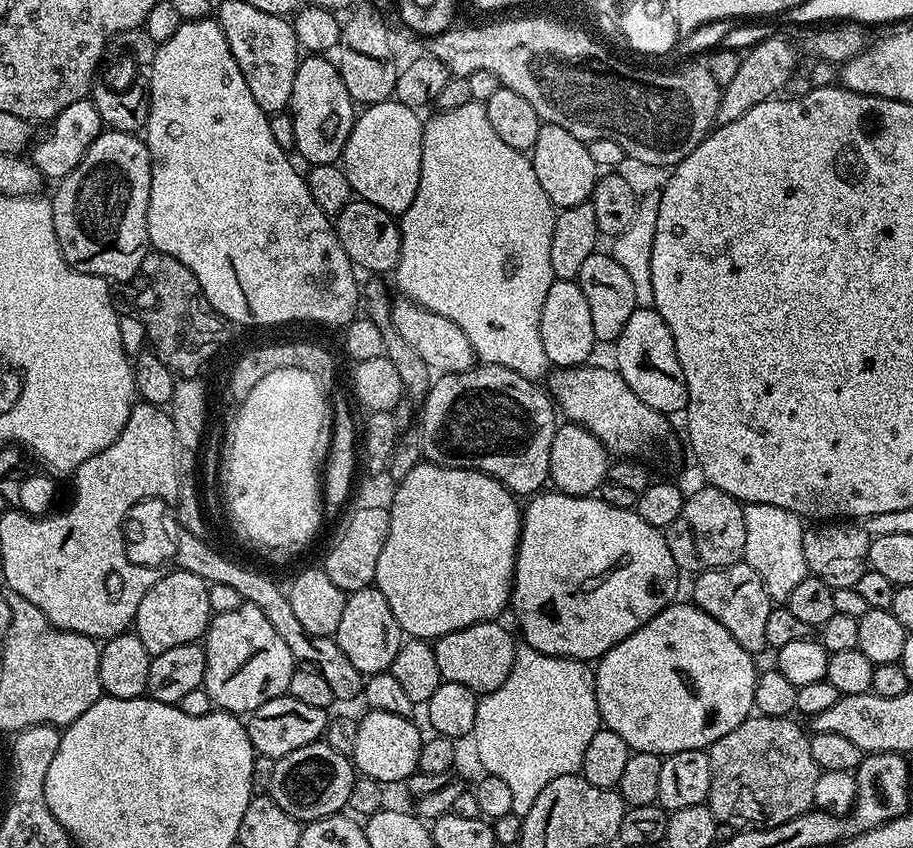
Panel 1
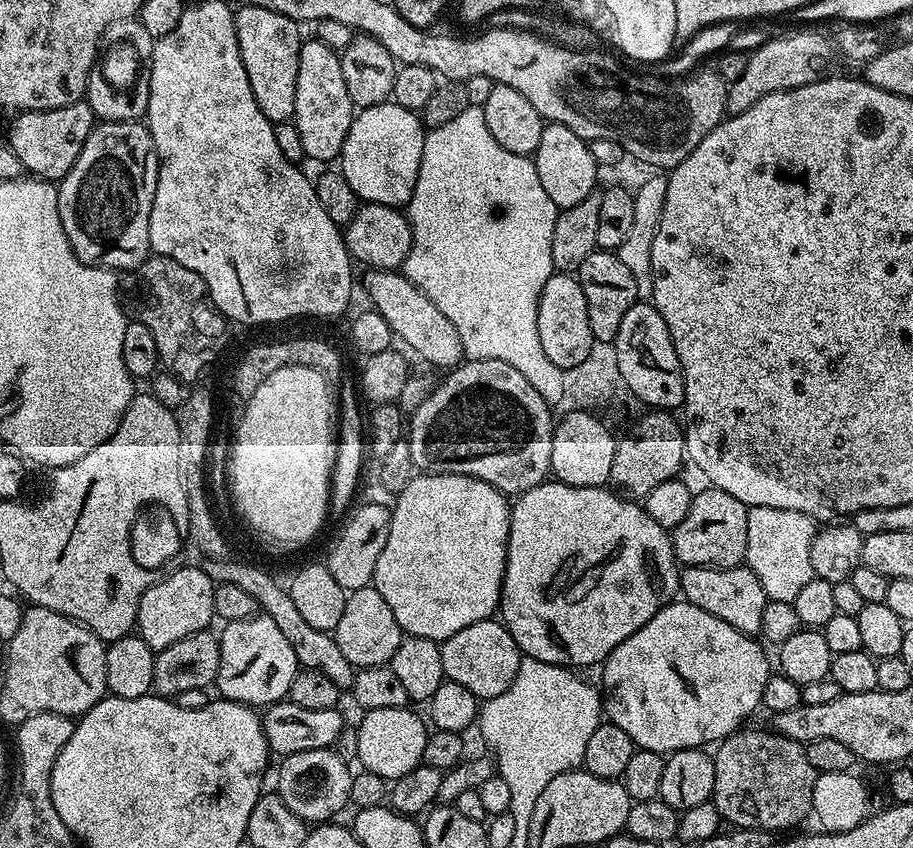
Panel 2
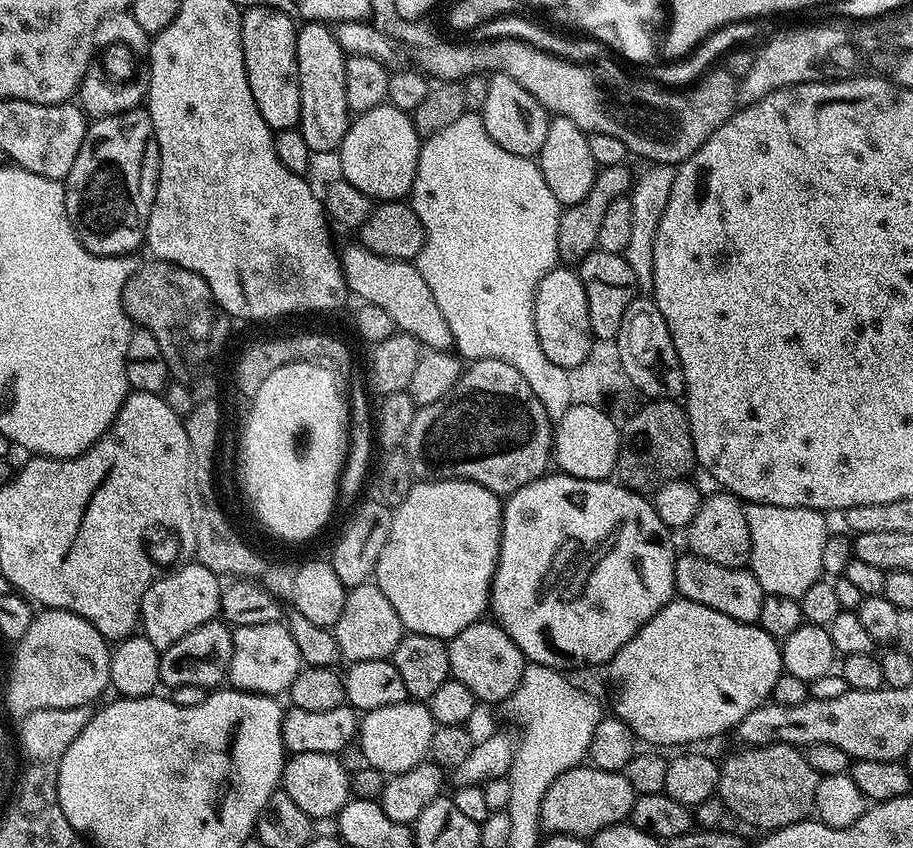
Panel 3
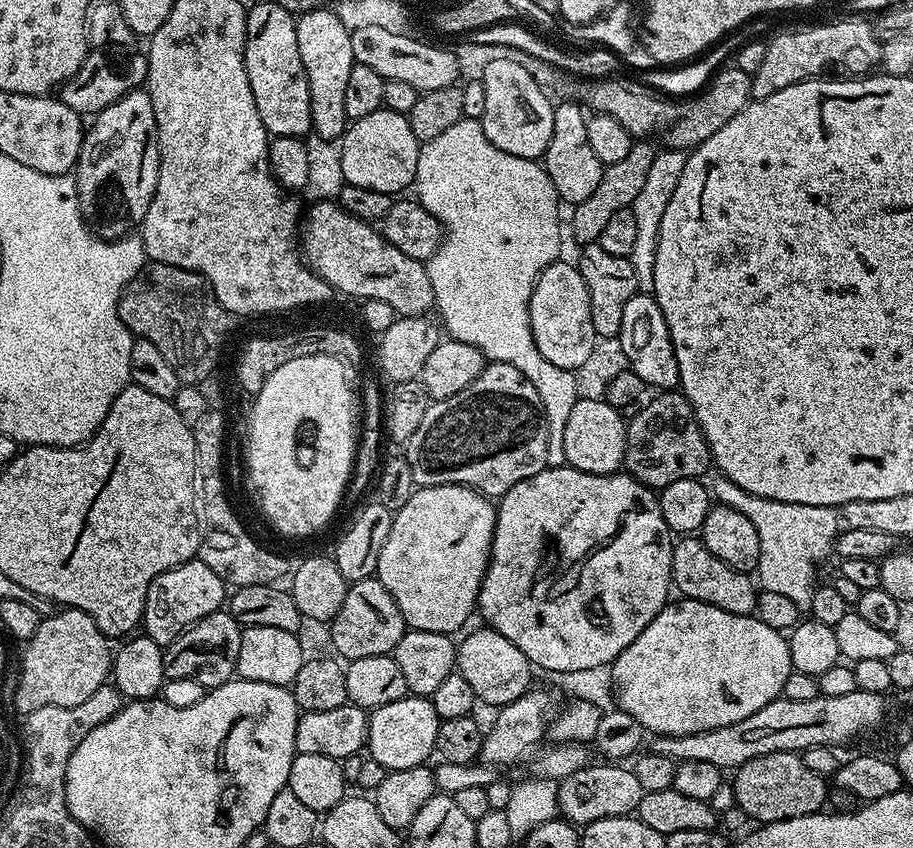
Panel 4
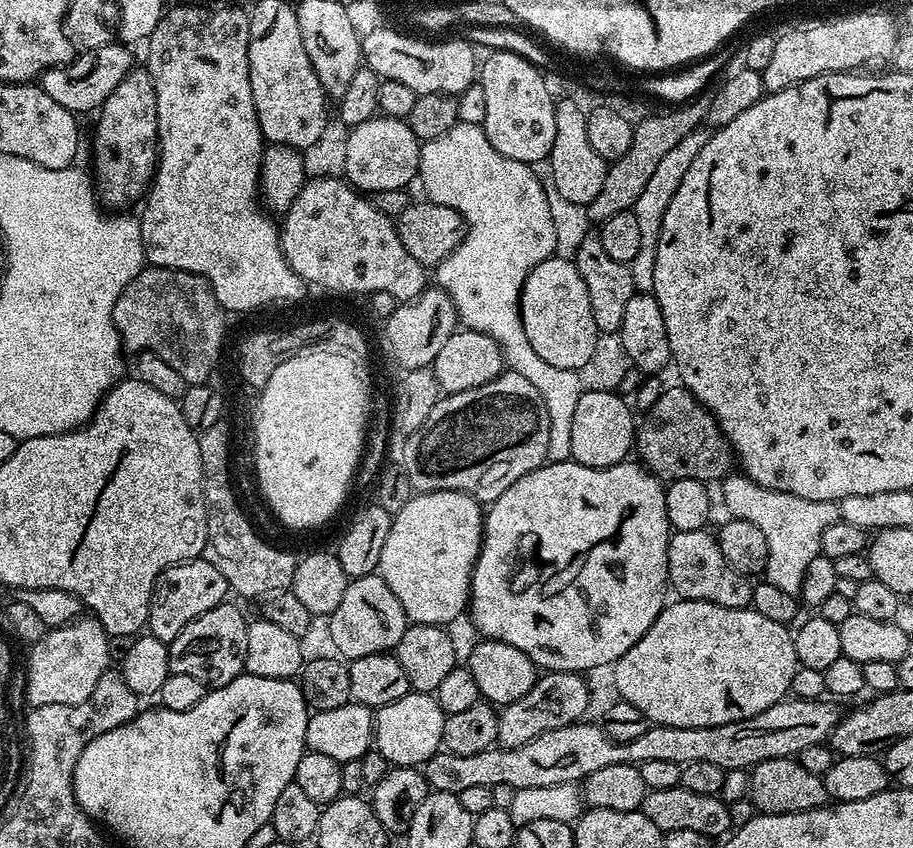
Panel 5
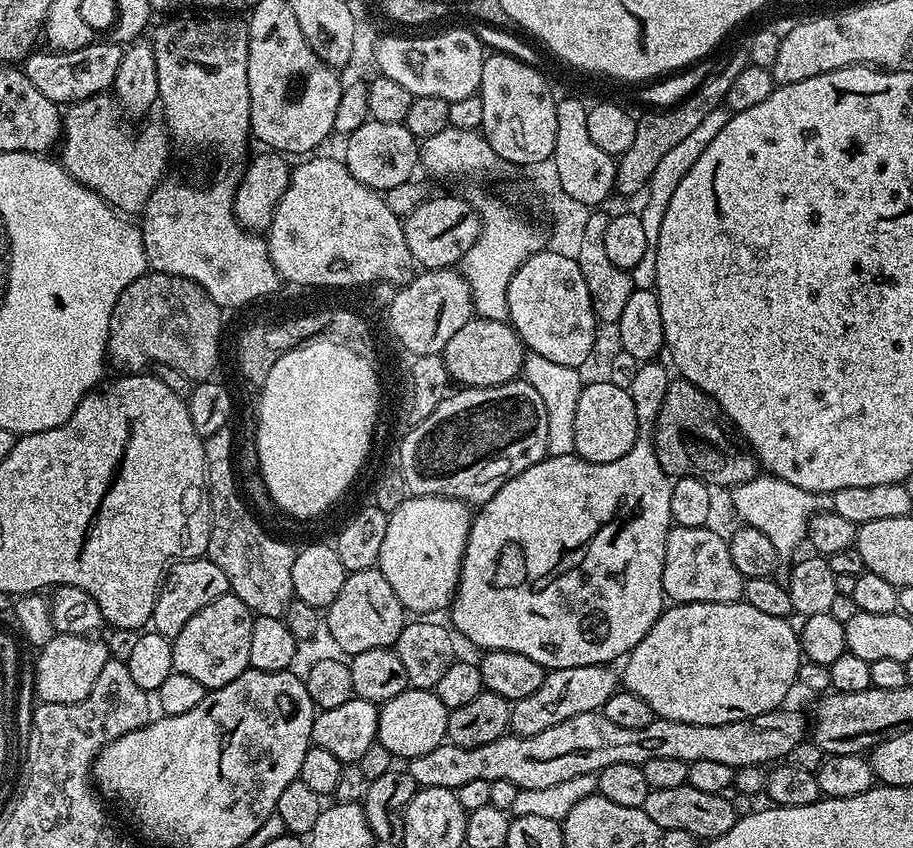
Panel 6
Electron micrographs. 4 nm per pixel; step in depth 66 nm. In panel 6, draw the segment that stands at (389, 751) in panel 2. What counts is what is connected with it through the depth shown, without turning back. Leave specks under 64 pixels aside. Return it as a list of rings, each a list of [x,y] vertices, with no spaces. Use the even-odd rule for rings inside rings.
[[[409,686],[398,698],[390,698],[385,704],[379,705],[380,717],[378,718],[378,730],[376,731],[378,743],[386,746],[394,758],[402,758],[407,762],[418,758],[422,754],[430,754],[440,744],[445,743],[448,735],[449,708],[444,705],[442,698],[436,696],[435,691],[426,688],[413,688]]]

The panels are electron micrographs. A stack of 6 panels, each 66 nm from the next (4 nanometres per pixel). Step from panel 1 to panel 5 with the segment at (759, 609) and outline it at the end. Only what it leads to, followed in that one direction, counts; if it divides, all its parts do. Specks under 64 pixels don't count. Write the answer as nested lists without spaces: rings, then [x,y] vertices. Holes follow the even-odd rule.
[[[699,528],[673,531],[668,538],[668,583],[681,600],[705,600],[727,608],[746,608],[752,602],[753,581],[745,573],[734,570],[722,558],[720,541],[711,531]]]

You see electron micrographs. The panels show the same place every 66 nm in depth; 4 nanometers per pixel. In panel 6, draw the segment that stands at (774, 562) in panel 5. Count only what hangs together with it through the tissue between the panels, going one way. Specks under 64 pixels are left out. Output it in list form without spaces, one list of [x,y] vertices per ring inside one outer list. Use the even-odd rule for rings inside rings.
[[[758,474],[750,482],[735,485],[729,495],[740,522],[766,534],[782,558],[788,558],[800,544],[805,543],[809,518],[817,512],[831,511],[833,506],[829,493],[808,492],[767,474]]]

